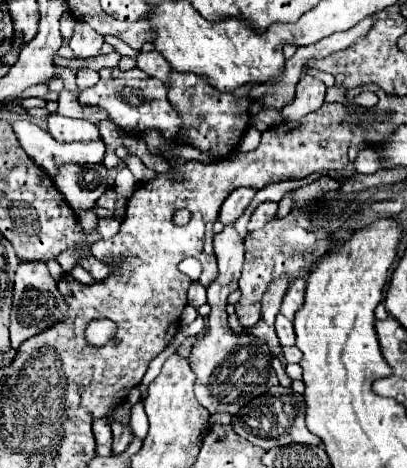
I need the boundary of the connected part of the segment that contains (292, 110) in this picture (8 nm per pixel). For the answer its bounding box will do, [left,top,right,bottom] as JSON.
[281,75,327,121]

